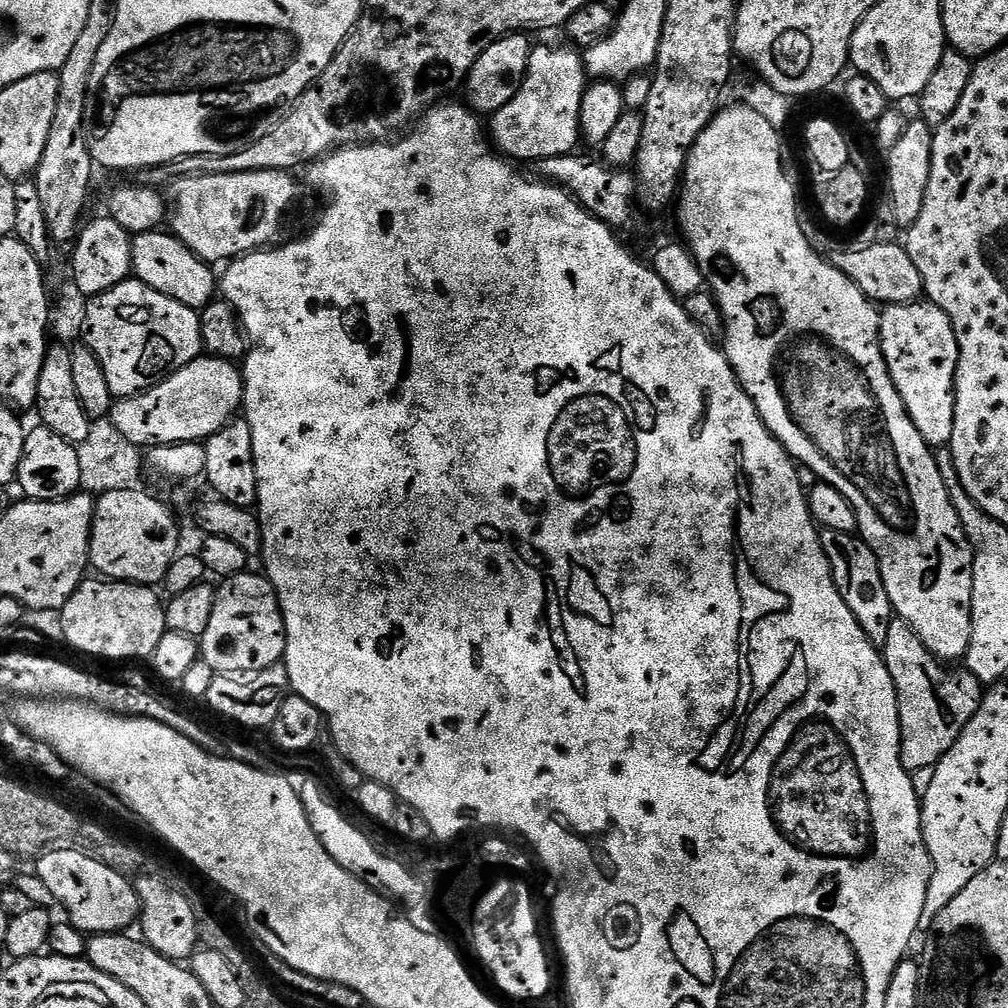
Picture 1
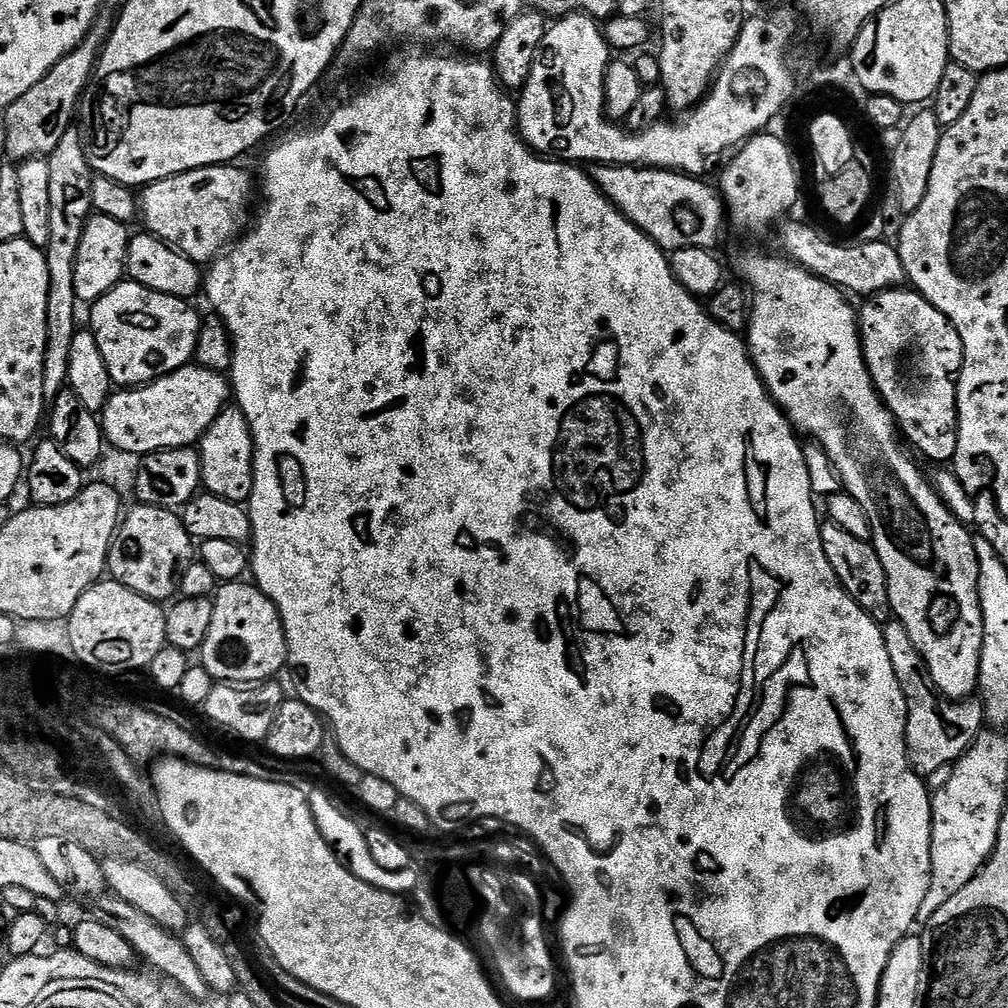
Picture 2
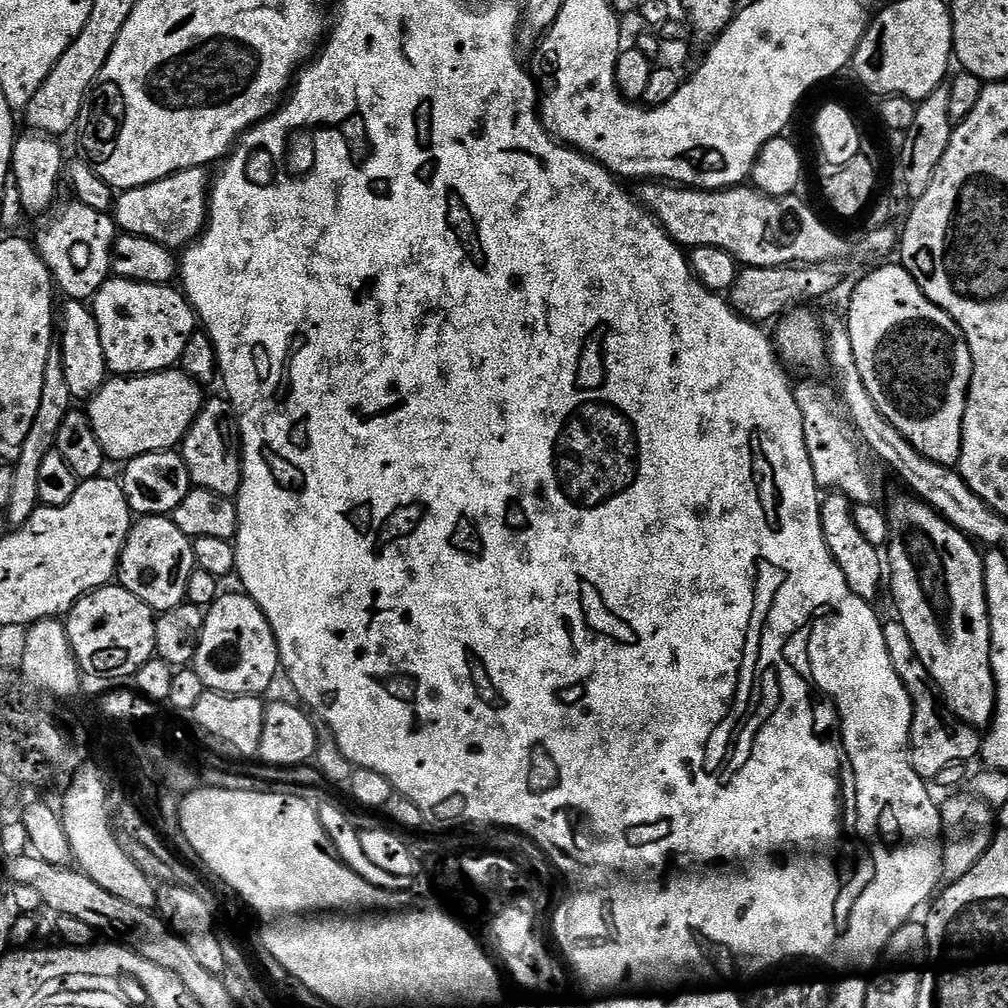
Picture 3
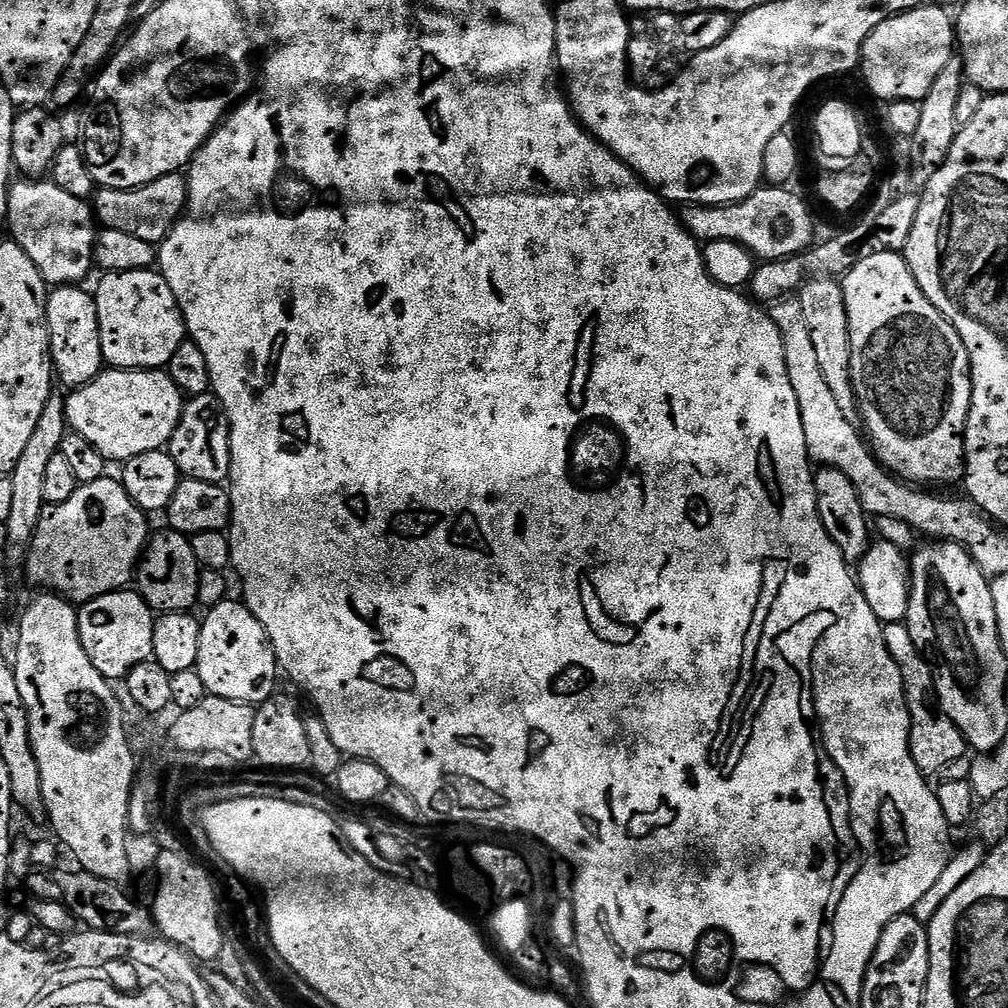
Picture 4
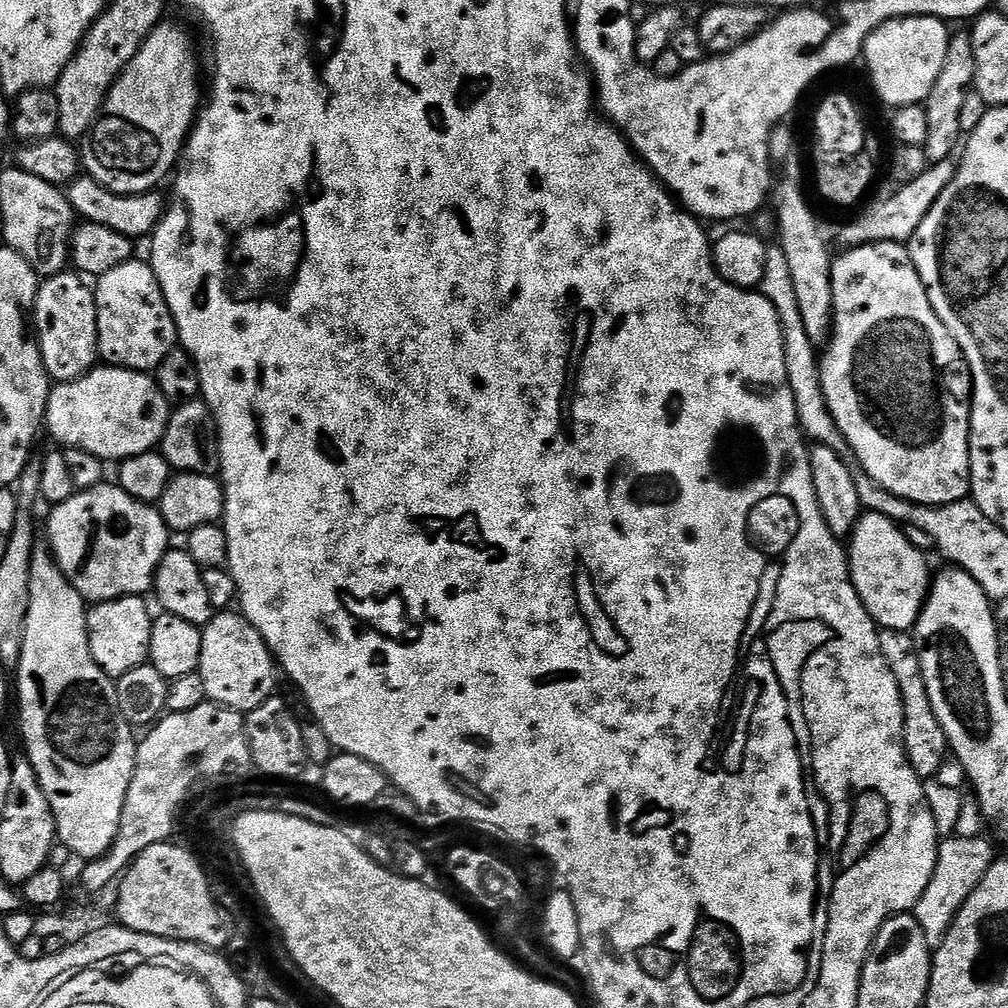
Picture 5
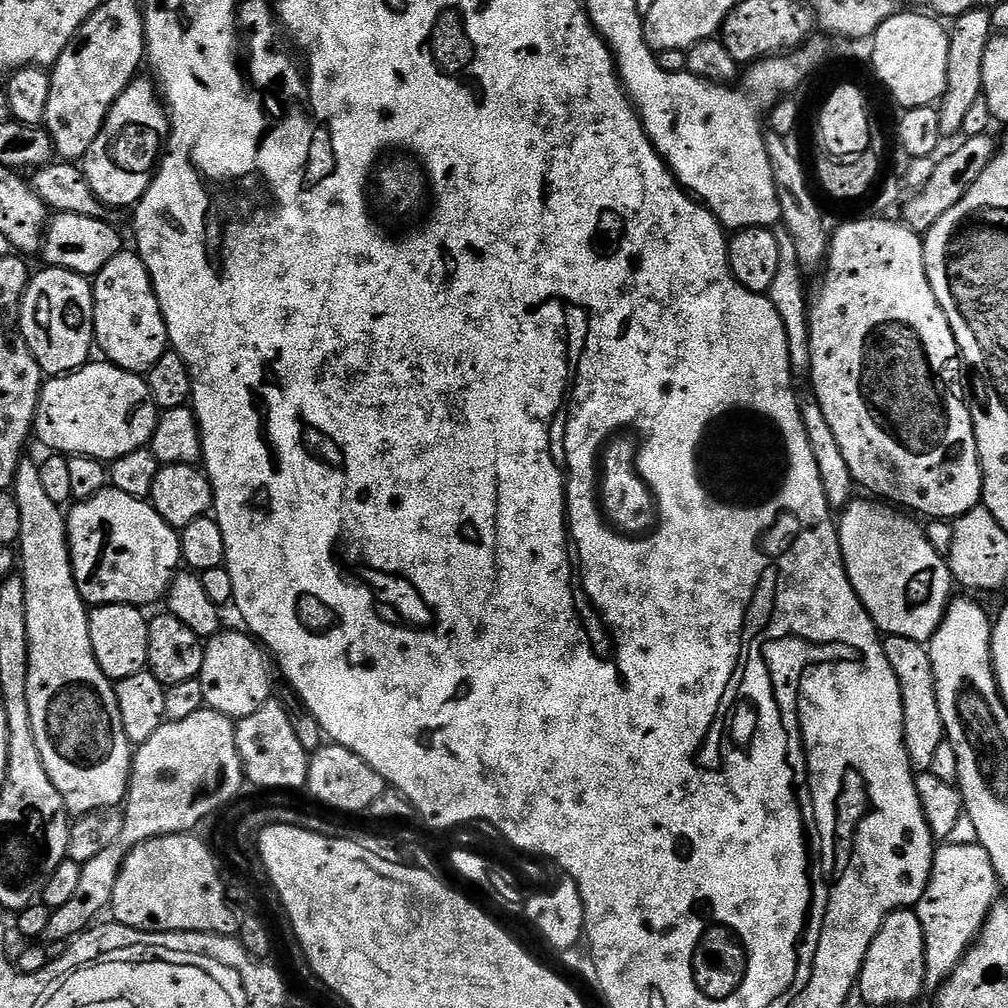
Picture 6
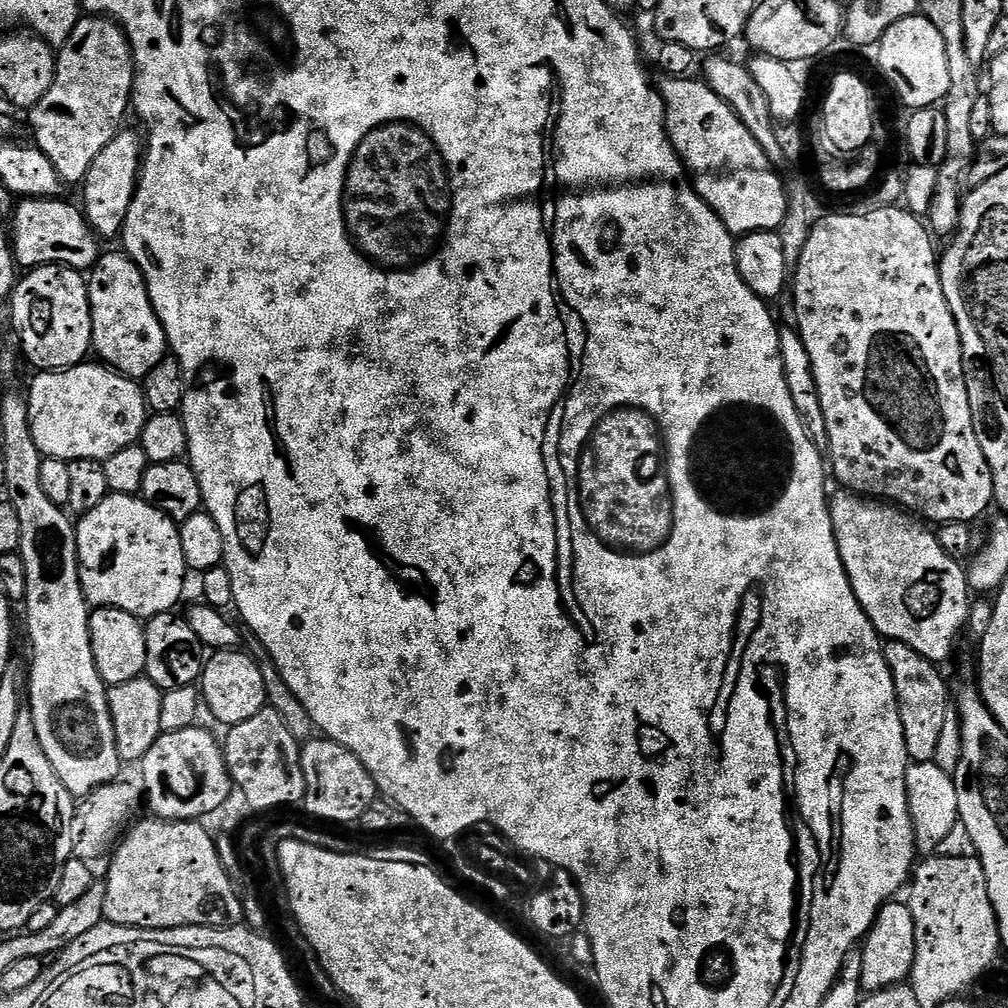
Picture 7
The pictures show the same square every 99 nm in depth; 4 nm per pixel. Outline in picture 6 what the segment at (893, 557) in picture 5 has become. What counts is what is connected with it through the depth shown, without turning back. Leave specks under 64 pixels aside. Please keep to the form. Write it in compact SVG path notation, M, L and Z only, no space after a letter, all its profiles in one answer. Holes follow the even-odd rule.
M872 498L864 499L868 500L853 499L838 516L840 552L844 556L844 568L850 582L881 633L927 642L938 630L954 596L954 581L948 561L938 554L938 550L934 550L934 546L930 546L924 528L916 525L911 515L887 503Z

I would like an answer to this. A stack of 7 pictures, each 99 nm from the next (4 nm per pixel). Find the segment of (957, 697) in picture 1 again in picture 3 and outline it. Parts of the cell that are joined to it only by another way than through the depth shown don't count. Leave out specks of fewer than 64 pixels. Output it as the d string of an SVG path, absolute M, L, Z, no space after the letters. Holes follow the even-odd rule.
M899 622L885 623L884 637L886 650L890 650L890 662L894 662L894 670L898 670L898 678L902 678L902 686L906 686L910 694L912 703L910 759L916 773L925 782L932 782L946 766L954 763L967 765L970 760L974 758L976 760L980 756L981 733L970 725L963 724L955 714L945 708L935 682L912 648L910 634L906 634L906 626L902 626Z

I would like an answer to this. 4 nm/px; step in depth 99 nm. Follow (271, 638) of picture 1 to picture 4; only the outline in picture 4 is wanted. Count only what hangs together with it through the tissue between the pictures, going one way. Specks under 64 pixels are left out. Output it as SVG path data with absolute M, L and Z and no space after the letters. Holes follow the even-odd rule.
M229 598L218 606L207 609L200 626L200 641L198 642L198 662L196 672L202 678L208 695L233 700L239 704L250 704L259 706L272 699L276 688L276 672L278 676L278 665L276 655L272 649L272 643L268 641L266 630L258 618L248 609L247 604L239 599Z

